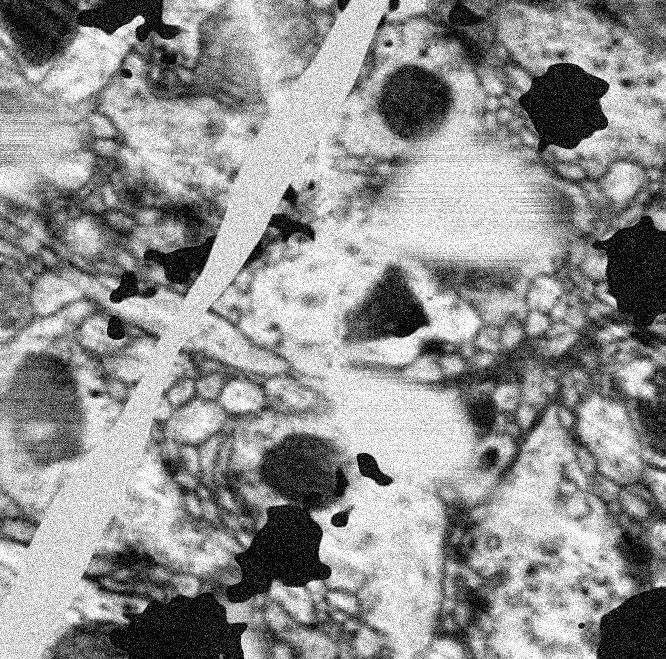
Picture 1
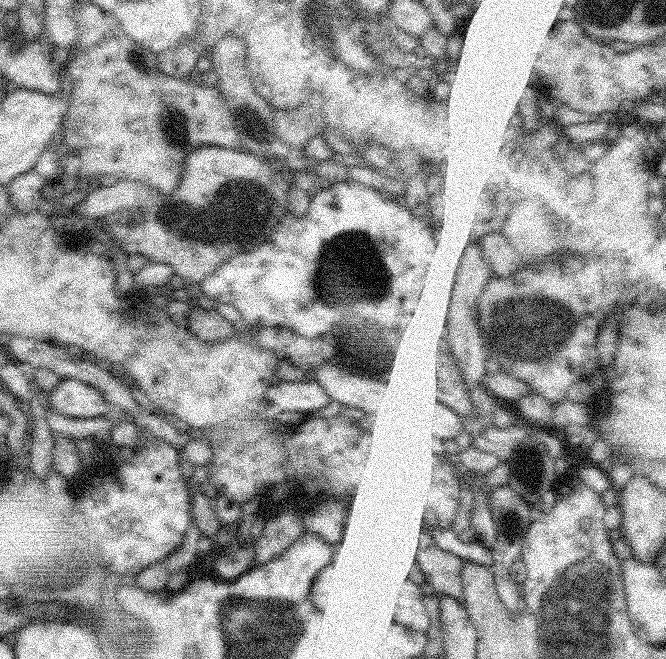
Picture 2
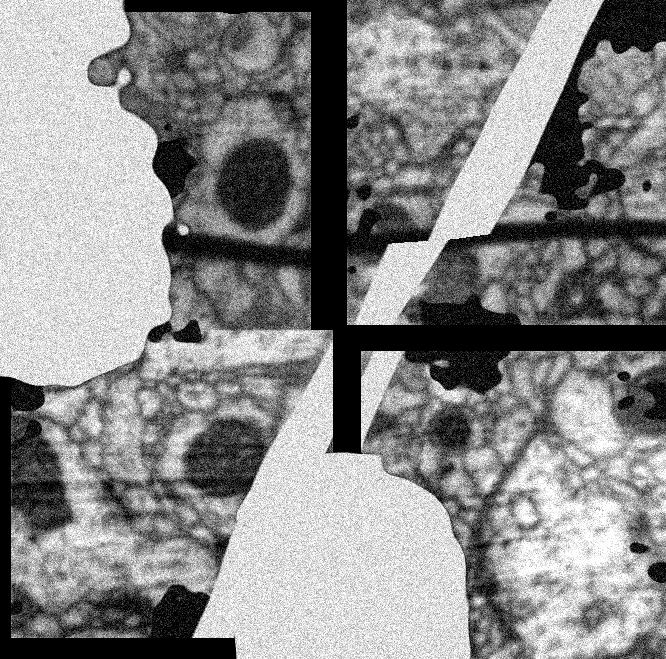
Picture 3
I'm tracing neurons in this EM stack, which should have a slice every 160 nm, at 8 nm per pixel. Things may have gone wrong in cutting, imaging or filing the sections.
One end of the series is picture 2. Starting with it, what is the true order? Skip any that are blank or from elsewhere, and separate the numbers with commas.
2, 1, 3

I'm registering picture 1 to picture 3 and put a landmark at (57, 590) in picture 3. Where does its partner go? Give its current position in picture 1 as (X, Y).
(108, 536)

